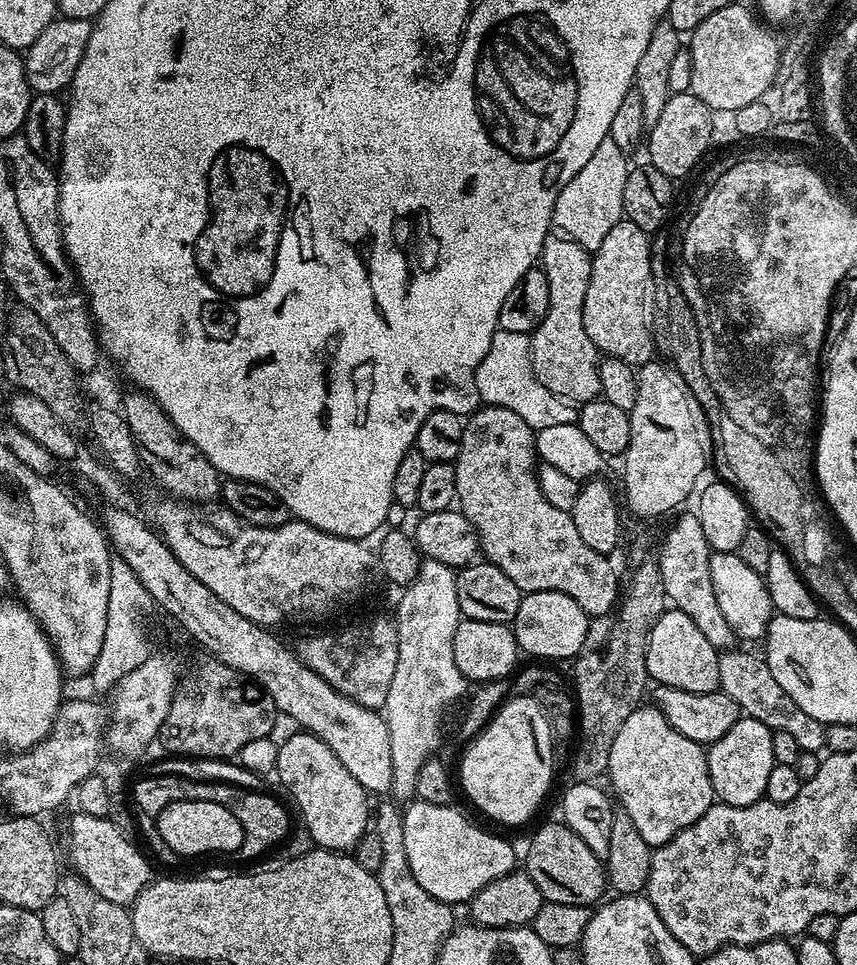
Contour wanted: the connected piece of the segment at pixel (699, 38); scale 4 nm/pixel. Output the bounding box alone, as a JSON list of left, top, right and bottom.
[687,2,780,114]

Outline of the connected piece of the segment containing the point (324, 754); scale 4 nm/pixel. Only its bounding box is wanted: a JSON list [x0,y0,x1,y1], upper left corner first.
[275,730,370,853]

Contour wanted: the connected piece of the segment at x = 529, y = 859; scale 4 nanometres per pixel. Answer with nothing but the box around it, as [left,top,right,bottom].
[522,822,605,906]

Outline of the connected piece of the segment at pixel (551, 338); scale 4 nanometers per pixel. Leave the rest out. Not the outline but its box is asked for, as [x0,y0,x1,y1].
[532,234,601,406]

